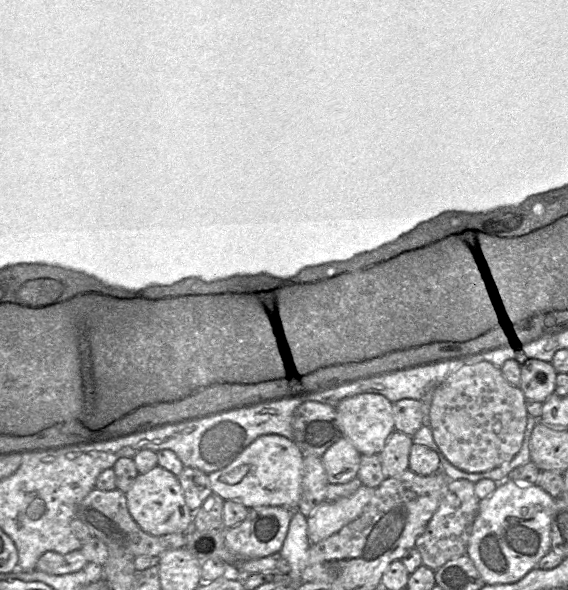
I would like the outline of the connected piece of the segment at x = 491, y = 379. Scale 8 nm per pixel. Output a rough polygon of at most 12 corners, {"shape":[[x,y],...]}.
{"shape":[[488,362],[429,394],[454,467],[486,472],[521,448],[526,398]]}

